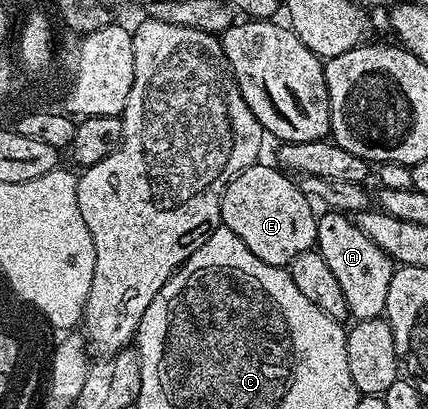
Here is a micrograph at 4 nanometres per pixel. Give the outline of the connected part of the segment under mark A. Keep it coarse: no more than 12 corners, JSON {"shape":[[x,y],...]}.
{"shape":[[318,215],[315,246],[348,315],[384,317],[397,263],[354,217]]}

